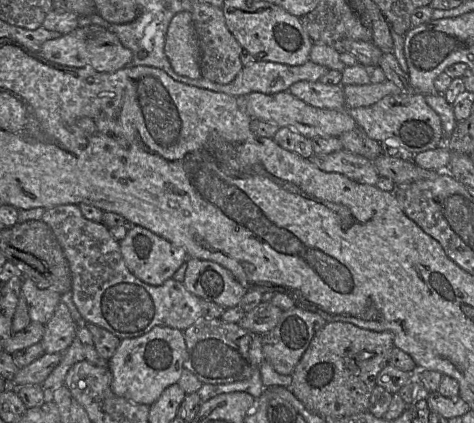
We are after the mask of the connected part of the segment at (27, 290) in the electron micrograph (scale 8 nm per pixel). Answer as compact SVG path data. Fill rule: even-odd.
M24 277L21 293L26 298L31 321L46 324L61 301L61 294L49 288L39 288L29 277Z

